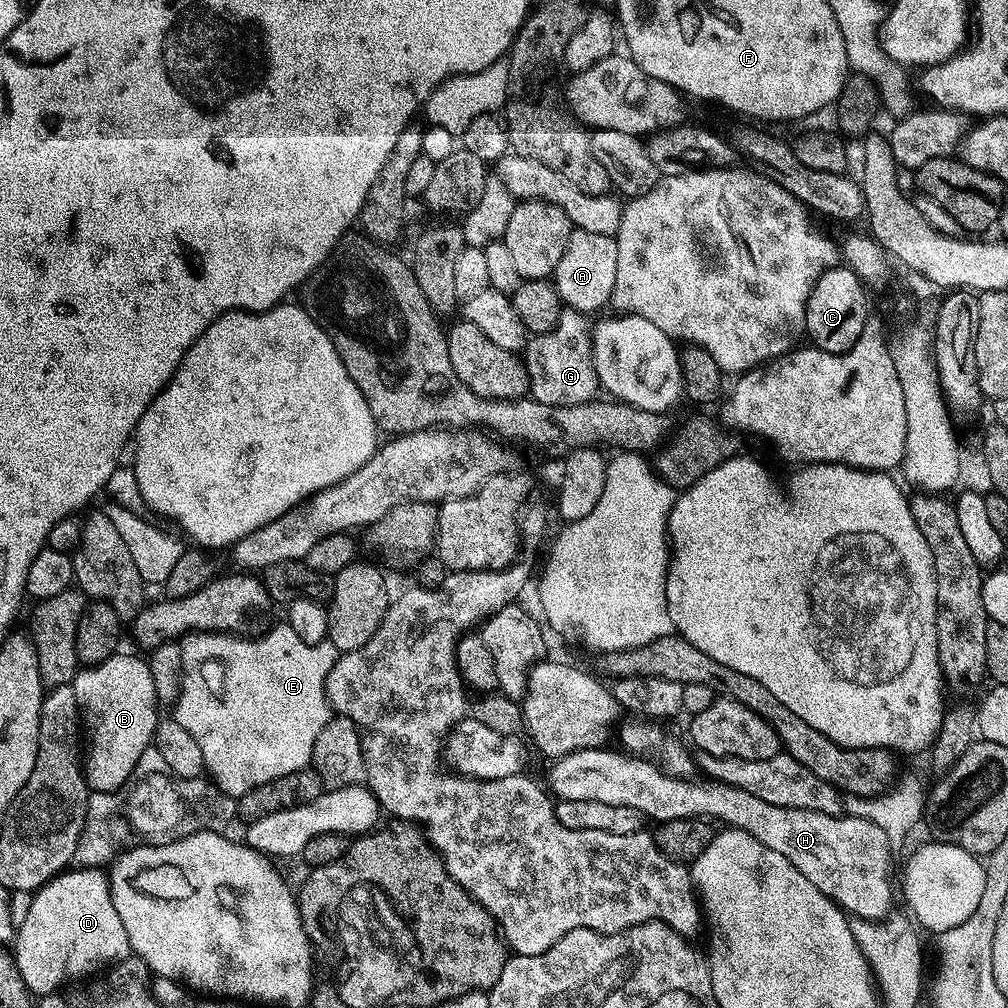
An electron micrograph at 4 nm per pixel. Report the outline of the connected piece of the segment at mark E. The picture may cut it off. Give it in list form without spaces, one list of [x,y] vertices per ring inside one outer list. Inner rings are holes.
[[[289,626],[275,628],[265,631],[255,638],[241,638],[215,632],[197,632],[183,637],[180,644],[184,671],[180,685],[180,698],[174,705],[174,711],[176,711],[174,718],[197,740],[198,746],[202,749],[202,758],[207,775],[212,783],[224,794],[235,798],[245,796],[247,792],[263,784],[271,784],[274,778],[282,778],[282,774],[294,774],[294,770],[309,767],[312,763],[314,742],[318,738],[318,734],[322,734],[322,726],[326,726],[326,722],[330,718],[328,699],[324,694],[324,683],[338,655],[335,646],[328,639],[322,640],[316,645],[307,645]]]

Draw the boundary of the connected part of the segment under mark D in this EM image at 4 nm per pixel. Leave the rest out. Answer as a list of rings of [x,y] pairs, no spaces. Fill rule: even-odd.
[[[99,867],[64,870],[35,889],[20,933],[14,936],[16,965],[30,992],[47,994],[63,989],[92,974],[87,972],[95,968],[128,959],[132,947],[126,938],[126,926],[114,910],[110,882],[102,873]]]

